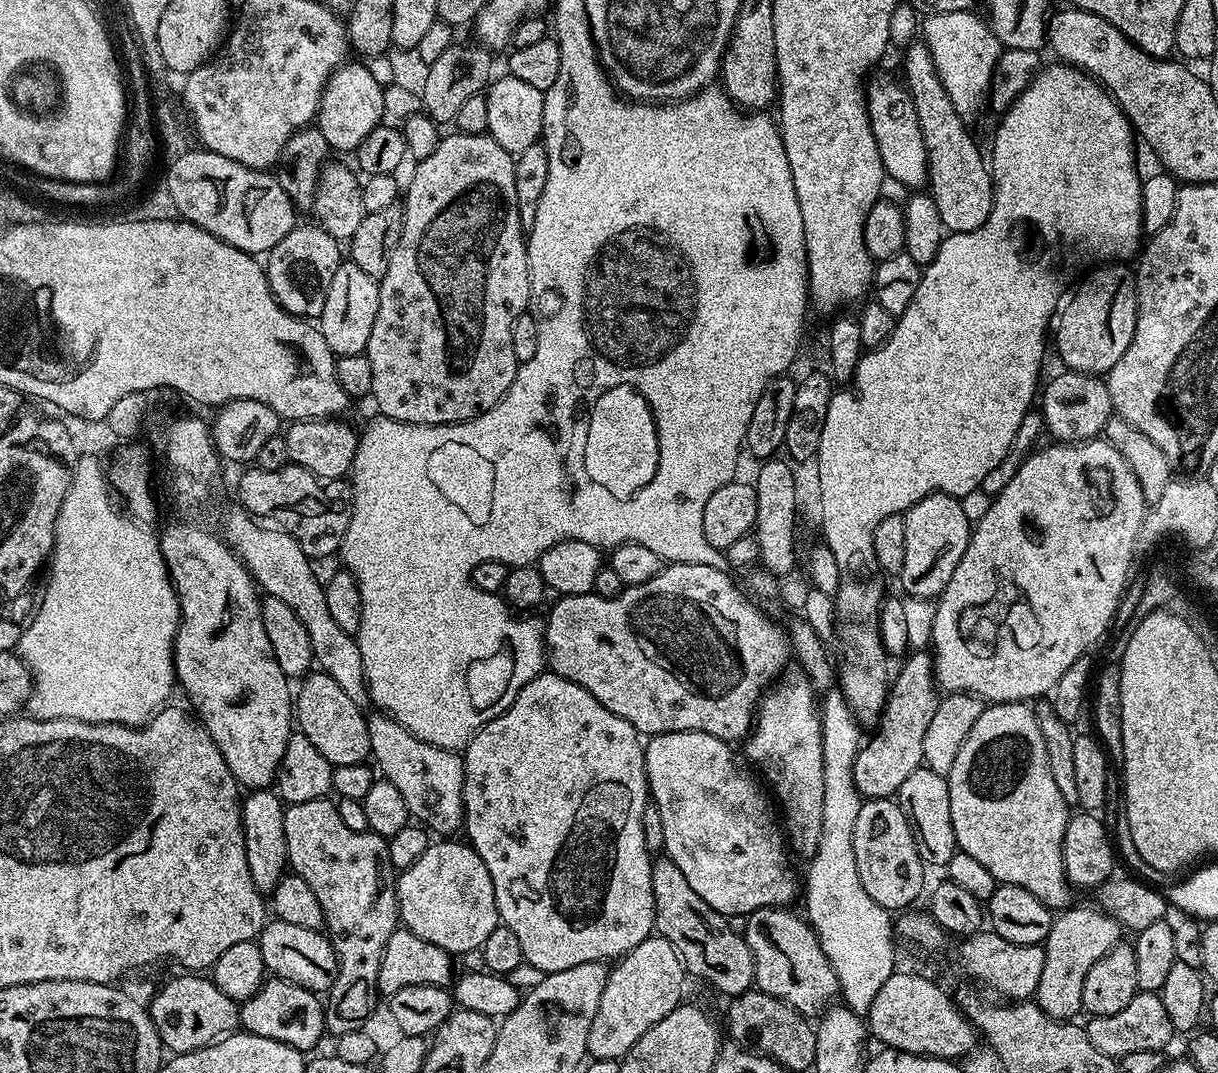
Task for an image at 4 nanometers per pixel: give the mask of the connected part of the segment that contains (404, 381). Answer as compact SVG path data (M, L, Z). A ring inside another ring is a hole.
M453 131L452 136L445 135L441 139L439 146L434 150L434 154L430 154L426 159L419 161L415 165L416 169L412 172L412 181L406 184L406 191L402 196L402 207L404 209L404 225L402 226L402 234L398 238L398 246L394 246L394 250L390 254L390 266L386 266L386 274L379 280L380 282L380 301L378 302L378 318L374 318L374 330L370 330L370 342L366 349L366 355L370 358L370 371L374 377L372 383L371 399L376 400L379 415L389 416L398 422L406 422L407 424L461 424L467 420L473 420L476 416L481 416L486 410L490 410L490 406L494 406L504 397L506 390L510 390L510 382L514 382L516 377L516 369L518 367L514 358L514 345L510 343L510 330L514 330L514 322L518 317L525 315L529 311L530 301L532 299L532 291L530 290L530 270L528 269L528 246L526 243L526 229L520 224L517 191L514 182L515 159L513 153L502 150L502 146L498 146L498 142L494 142L494 138L490 135L466 134L465 132Z

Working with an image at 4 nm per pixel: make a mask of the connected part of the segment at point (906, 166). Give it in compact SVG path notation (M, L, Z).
M879 72L867 81L866 95L870 126L881 154L885 177L904 188L912 188L908 190L923 189L920 187L928 184L928 155L926 142L922 138L922 126L918 126L916 107L907 87L899 79L896 81L894 77Z

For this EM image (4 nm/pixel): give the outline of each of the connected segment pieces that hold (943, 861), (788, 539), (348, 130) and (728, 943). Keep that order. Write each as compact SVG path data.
M921 766L902 782L898 803L906 822L910 822L910 834L914 834L914 846L918 846L918 858L929 869L943 869L958 850L954 834L954 818L950 818L950 790L948 777L934 774L934 770Z
M780 459L763 461L754 479L758 498L754 535L758 538L759 563L765 573L776 578L786 575L796 564L796 476L792 473L793 465L787 459Z
M345 63L333 72L322 90L316 111L315 127L322 130L322 138L326 138L333 153L355 153L356 148L362 146L362 138L366 138L366 134L370 134L370 130L377 128L385 119L383 86L376 81L370 69L352 63Z
M667 854L653 859L650 886L654 890L655 931L674 945L685 969L710 987L725 992L728 998L751 989L756 975L750 946L746 946L739 931L732 932L729 917L702 902L702 897L690 887L682 870L674 866Z

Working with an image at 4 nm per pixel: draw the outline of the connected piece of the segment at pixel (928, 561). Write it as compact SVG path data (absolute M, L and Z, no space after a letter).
M932 492L903 513L906 522L906 559L902 562L898 583L905 588L908 596L923 600L939 597L950 582L958 562L962 562L970 535L970 520L968 524L968 516L960 504L963 503L955 496Z

